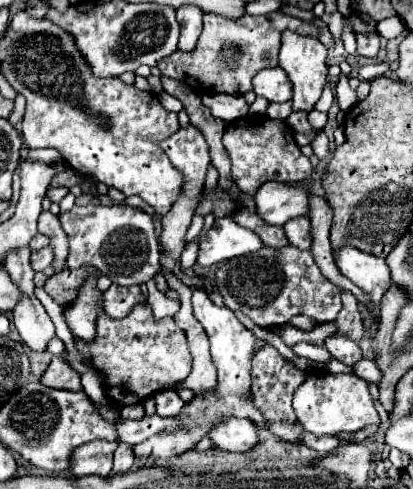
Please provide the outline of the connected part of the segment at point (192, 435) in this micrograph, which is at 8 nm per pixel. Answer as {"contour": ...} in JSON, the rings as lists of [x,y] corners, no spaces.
{"contour":[[[200,289],[194,291],[192,305],[194,305],[196,319],[202,323],[202,327],[210,339],[210,355],[218,369],[218,387],[214,393],[196,395],[190,403],[184,405],[182,431],[174,433],[174,437],[156,435],[150,441],[134,445],[134,457],[138,457],[138,459],[146,459],[152,455],[168,459],[172,455],[180,455],[180,453],[188,451],[206,435],[206,429],[212,423],[218,423],[222,417],[246,417],[246,419],[258,423],[260,427],[264,427],[264,417],[260,415],[258,409],[254,409],[252,395],[250,395],[250,361],[252,361],[254,353],[258,351],[258,347],[254,347],[254,335],[236,319],[236,315],[230,309],[214,305],[210,301],[210,297]]]}

